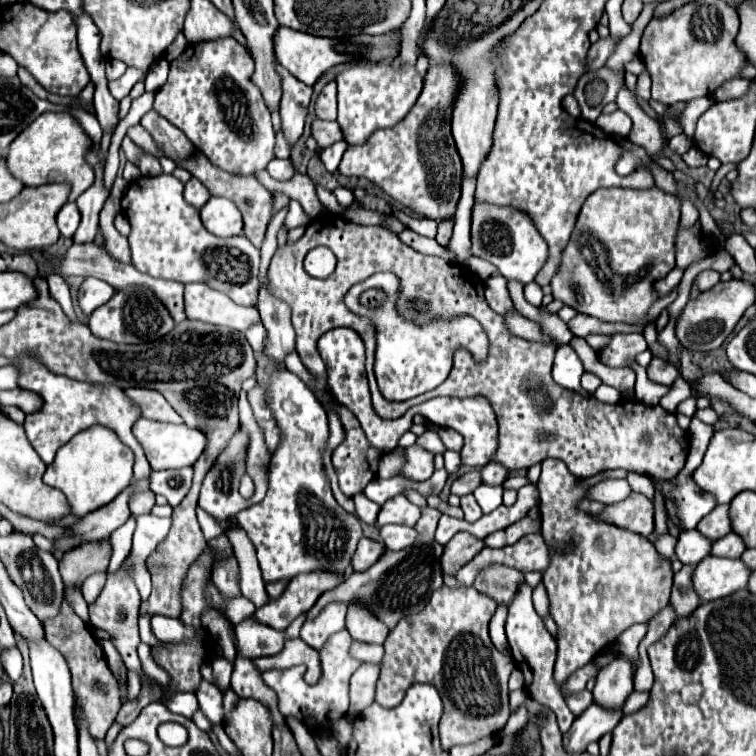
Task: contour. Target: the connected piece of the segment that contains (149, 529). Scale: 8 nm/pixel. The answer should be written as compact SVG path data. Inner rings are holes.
M153 514L138 516L138 526L134 532L134 544L132 544L132 572L134 572L134 582L140 590L142 600L150 596L150 574L144 568L144 560L156 550L158 542L166 538L172 520L171 518L160 518Z

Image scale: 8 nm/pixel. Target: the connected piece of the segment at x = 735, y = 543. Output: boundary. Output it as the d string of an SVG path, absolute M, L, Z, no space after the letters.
M730 532L724 538L712 542L710 554L712 556L720 556L720 558L740 558L744 550L746 550L746 546L742 544L740 536L736 536L734 532Z

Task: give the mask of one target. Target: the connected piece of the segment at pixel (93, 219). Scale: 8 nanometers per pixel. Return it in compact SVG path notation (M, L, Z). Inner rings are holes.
M92 142L92 148L86 154L86 162L94 170L94 184L86 192L82 192L76 200L78 210L82 214L82 222L74 234L74 242L90 242L96 238L98 214L100 214L100 210L108 198L108 190L104 188L104 178L102 178L104 176L102 160L98 158L98 150L100 150L100 144Z

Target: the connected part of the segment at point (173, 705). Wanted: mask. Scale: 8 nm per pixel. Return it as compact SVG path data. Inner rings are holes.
M174 692L166 706L174 712L174 714L182 714L186 718L192 720L194 712L198 710L198 700L196 700L196 694L194 692Z

